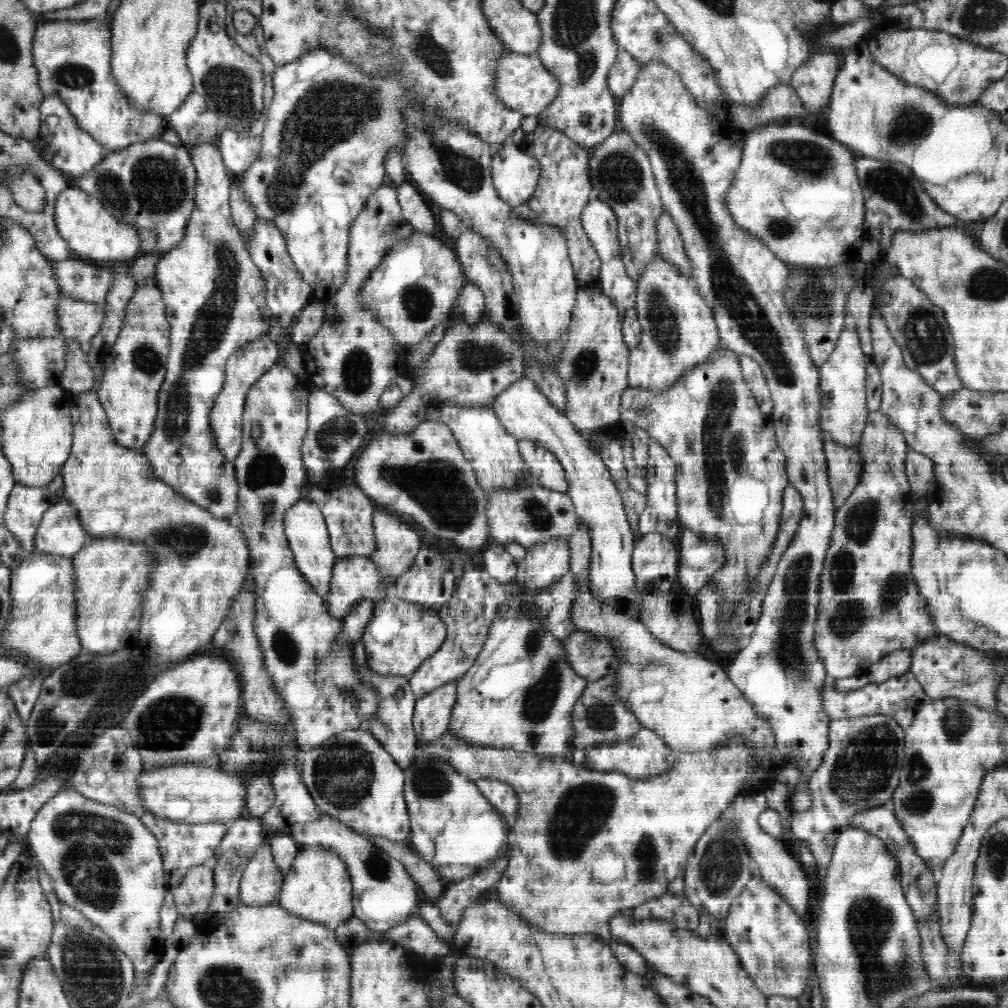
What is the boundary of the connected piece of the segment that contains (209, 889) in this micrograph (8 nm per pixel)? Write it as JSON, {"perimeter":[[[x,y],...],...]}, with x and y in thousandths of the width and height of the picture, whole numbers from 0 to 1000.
{"perimeter":[[[196,858],[187,863],[179,877],[169,883],[179,910],[204,909],[213,887],[212,873],[212,865],[206,859]]]}

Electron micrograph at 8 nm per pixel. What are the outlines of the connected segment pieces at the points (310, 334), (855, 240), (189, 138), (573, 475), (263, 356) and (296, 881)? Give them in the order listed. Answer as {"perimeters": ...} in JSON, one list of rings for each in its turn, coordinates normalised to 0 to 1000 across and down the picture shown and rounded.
{"perimeters":[[[[315,297],[309,299],[299,308],[295,319],[290,321],[288,328],[290,339],[303,342],[312,335],[315,325],[321,321],[321,310],[324,303]]],[[[793,120],[791,123],[782,123],[782,125],[766,123],[766,125],[760,124],[744,130],[738,137],[736,153],[736,161],[734,161],[734,165],[730,169],[730,177],[728,177],[726,185],[720,188],[720,192],[718,192],[720,205],[722,205],[724,213],[728,215],[730,223],[736,225],[740,231],[744,231],[744,233],[754,236],[754,239],[758,239],[760,245],[784,266],[808,265],[809,267],[812,265],[813,267],[826,265],[833,261],[849,261],[853,259],[853,247],[858,235],[857,216],[859,216],[859,205],[857,205],[857,193],[851,179],[851,172],[849,172],[850,157],[838,143],[827,139],[822,133],[811,133],[800,121]]],[[[191,90],[185,99],[165,117],[166,125],[180,137],[181,145],[190,147],[217,137],[216,115],[206,109],[202,98]]],[[[518,373],[490,397],[491,410],[500,426],[512,436],[524,436],[540,441],[548,447],[563,472],[563,490],[573,516],[585,527],[587,541],[584,562],[586,588],[597,597],[606,599],[610,605],[623,611],[635,611],[635,586],[631,584],[631,572],[627,565],[630,531],[623,518],[615,488],[606,475],[597,453],[584,443],[584,438],[569,426],[563,417],[532,384],[527,375]]],[[[258,334],[253,338],[247,339],[229,355],[223,365],[223,381],[220,388],[213,396],[213,401],[209,409],[209,423],[211,426],[212,436],[214,436],[214,443],[218,445],[218,449],[226,455],[226,458],[233,458],[233,452],[238,448],[241,432],[241,409],[242,399],[250,382],[256,375],[260,374],[272,361],[278,357],[276,351],[276,341],[268,334]]],[[[303,839],[282,868],[275,896],[298,911],[331,920],[350,910],[349,883],[345,859],[336,849],[319,839]]]]}

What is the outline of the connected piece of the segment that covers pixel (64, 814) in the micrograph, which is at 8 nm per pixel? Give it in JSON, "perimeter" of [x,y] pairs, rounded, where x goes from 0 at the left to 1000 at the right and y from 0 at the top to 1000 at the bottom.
{"perimeter":[[[66,779],[40,801],[26,831],[40,856],[40,863],[44,863],[52,871],[57,891],[99,919],[115,939],[131,952],[134,974],[130,987],[139,988],[142,976],[165,943],[159,929],[158,907],[168,883],[165,881],[166,865],[163,864],[162,848],[155,829],[137,809],[92,795]]]}

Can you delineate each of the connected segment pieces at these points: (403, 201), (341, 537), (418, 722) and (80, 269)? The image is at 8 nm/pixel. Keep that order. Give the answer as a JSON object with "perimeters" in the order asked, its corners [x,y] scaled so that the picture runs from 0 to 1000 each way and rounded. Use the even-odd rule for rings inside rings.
{"perimeters":[[[[403,181],[392,188],[393,196],[399,205],[400,215],[415,230],[431,233],[433,230],[432,205],[414,187],[413,183]]],[[[323,480],[323,486],[317,484],[317,482],[308,484],[306,497],[310,496],[317,502],[323,523],[325,523],[327,542],[335,555],[349,551],[363,552],[371,550],[371,546],[373,546],[373,533],[371,533],[371,521],[369,521],[371,502],[359,488],[353,482],[331,484],[331,482]]],[[[452,676],[445,677],[432,683],[427,688],[414,693],[409,714],[413,735],[415,735],[414,740],[417,737],[432,735],[438,727],[444,725],[444,716],[446,715],[446,710],[448,710],[450,698],[452,698],[453,681],[454,678]]],[[[87,258],[50,259],[58,285],[71,298],[100,301],[106,295],[111,282],[109,268],[97,268]]]]}

